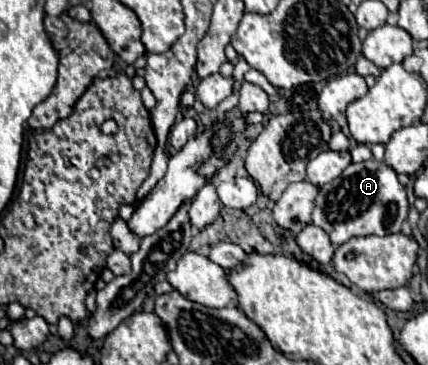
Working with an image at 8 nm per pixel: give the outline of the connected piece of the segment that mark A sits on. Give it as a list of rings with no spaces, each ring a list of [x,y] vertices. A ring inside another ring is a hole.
[[[374,158],[360,164],[350,164],[334,182],[324,184],[312,212],[312,222],[324,228],[336,246],[356,236],[386,236],[400,232],[400,226],[406,218],[408,198],[404,186],[398,182],[396,172],[388,164]]]

